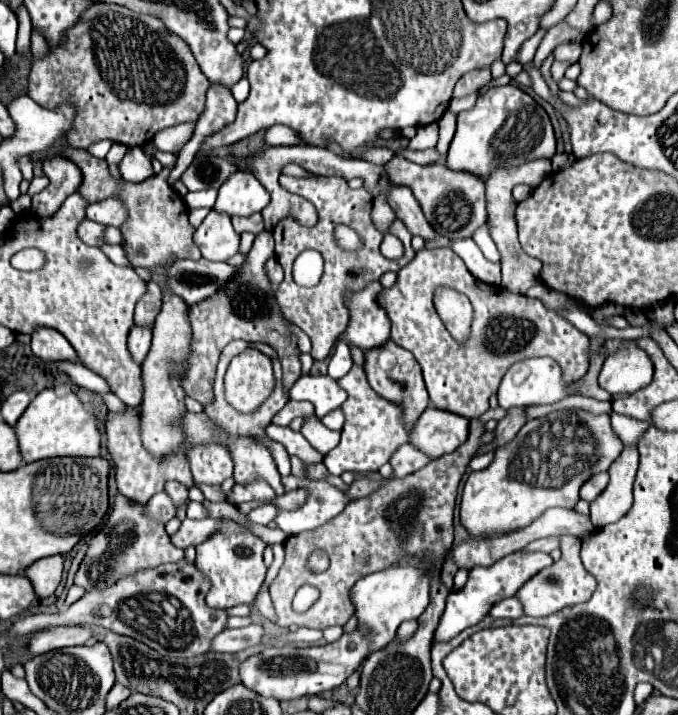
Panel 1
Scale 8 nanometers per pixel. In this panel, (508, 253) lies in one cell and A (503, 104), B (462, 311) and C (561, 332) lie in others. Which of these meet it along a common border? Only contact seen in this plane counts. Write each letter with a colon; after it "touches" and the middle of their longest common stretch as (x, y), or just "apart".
A: touches (517, 166)
B: apart
C: touches (511, 291)

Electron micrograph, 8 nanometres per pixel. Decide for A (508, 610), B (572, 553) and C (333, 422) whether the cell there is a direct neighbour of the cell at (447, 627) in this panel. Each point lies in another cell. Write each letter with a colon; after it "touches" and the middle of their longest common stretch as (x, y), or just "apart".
A: touches (499, 601)
B: touches (533, 576)
C: apart

